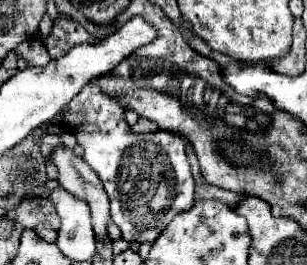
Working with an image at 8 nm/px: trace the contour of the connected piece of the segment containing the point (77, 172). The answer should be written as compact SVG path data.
M64 145L56 147L52 159L58 167L60 185L66 191L70 191L74 197L90 205L96 241L100 241L102 245L112 245L112 239L106 231L110 223L110 201L104 187L100 185L100 177L96 177L96 173L82 157L74 155L74 151L66 149Z

